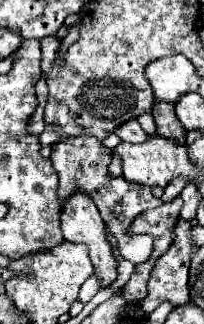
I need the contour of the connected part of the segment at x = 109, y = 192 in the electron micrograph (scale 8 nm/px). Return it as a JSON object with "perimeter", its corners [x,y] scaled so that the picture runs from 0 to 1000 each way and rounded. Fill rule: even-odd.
{"perimeter":[[[314,426],[304,438],[265,444],[255,457],[265,457],[265,469],[255,469],[245,494],[255,494],[265,525],[294,543],[294,574],[284,574],[294,630],[314,630],[373,593],[431,599],[461,617],[520,704],[569,735],[588,790],[618,796],[627,809],[647,809],[657,821],[676,821],[686,809],[716,809],[745,778],[745,728],[735,722],[637,722],[627,704],[667,667],[686,667],[725,642],[784,636],[794,617],[745,605],[735,574],[657,574],[647,562],[618,562],[598,543],[549,549],[529,531],[529,506],[549,494],[549,463],[510,457],[471,426]]]}

